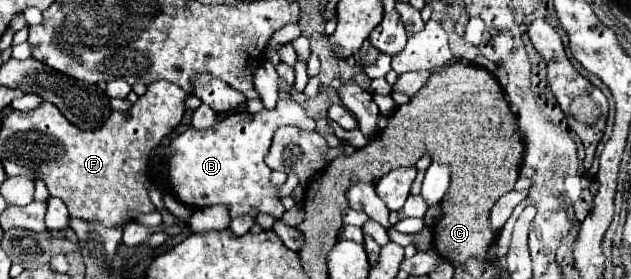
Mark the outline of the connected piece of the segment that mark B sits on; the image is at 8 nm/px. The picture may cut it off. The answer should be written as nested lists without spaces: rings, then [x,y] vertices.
[[[278,101],[276,109],[272,111],[264,109],[256,115],[232,113],[220,119],[214,129],[194,131],[190,127],[182,135],[176,135],[172,139],[176,153],[168,159],[170,183],[176,199],[192,209],[222,203],[230,207],[230,217],[246,213],[254,217],[258,213],[270,213],[276,219],[282,217],[286,209],[276,197],[276,189],[270,185],[272,169],[268,169],[264,163],[264,155],[270,149],[272,137],[282,125],[316,129],[316,121],[310,119],[296,101]]]

